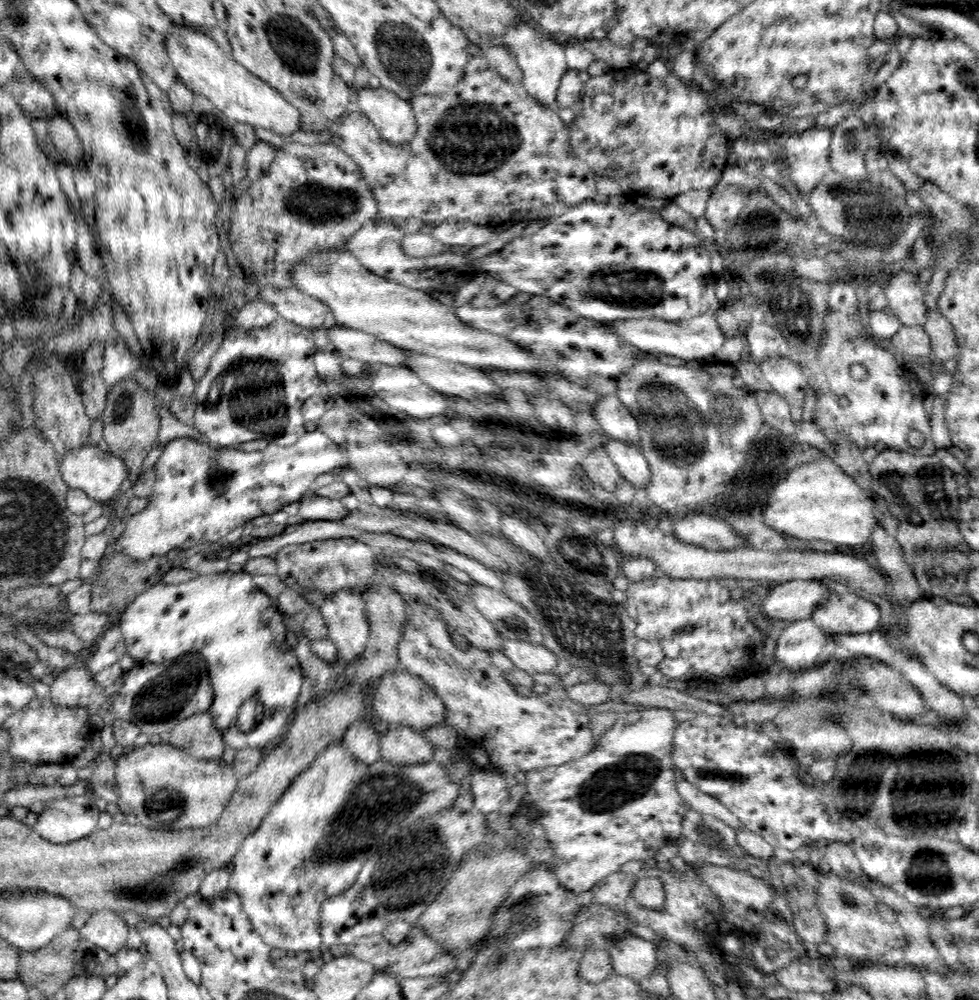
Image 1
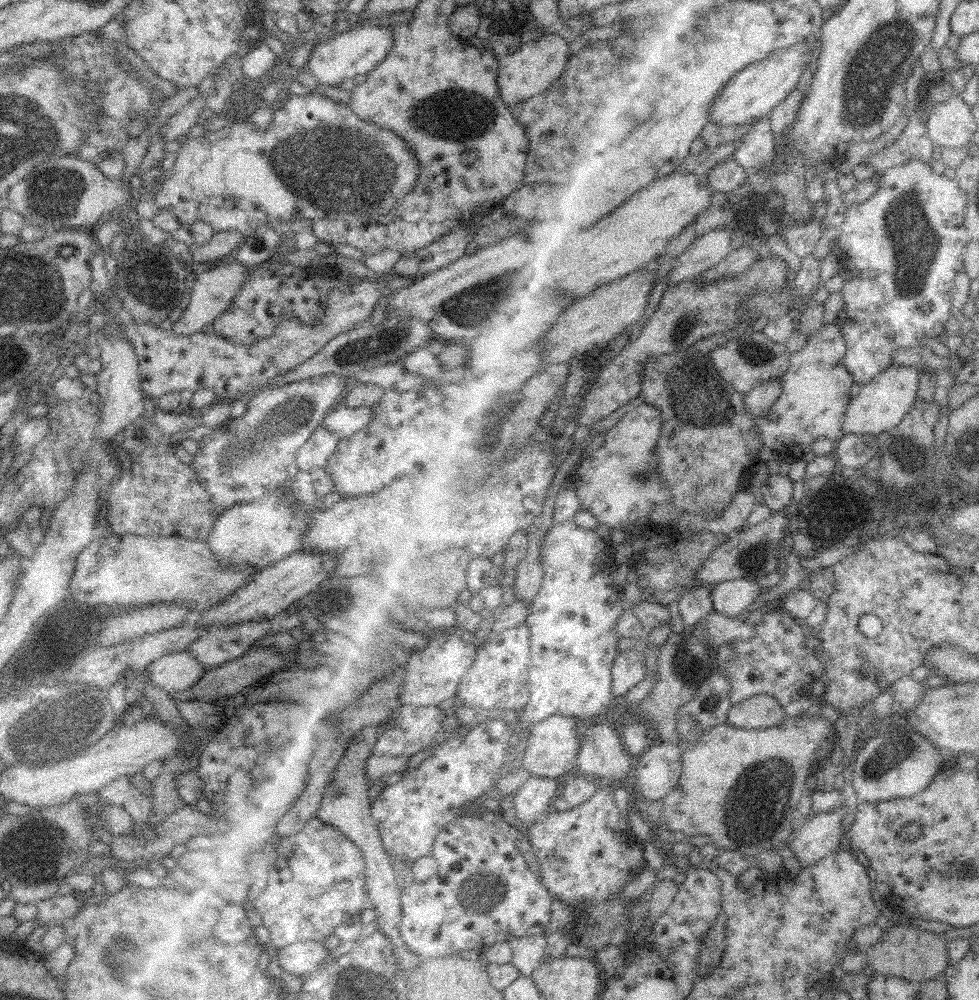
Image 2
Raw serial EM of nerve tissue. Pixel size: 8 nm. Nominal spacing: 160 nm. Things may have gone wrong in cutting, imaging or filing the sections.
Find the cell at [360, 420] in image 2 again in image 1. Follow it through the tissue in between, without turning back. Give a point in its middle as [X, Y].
[617, 420]

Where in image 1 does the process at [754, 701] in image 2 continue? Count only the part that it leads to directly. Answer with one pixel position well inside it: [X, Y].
[198, 735]

